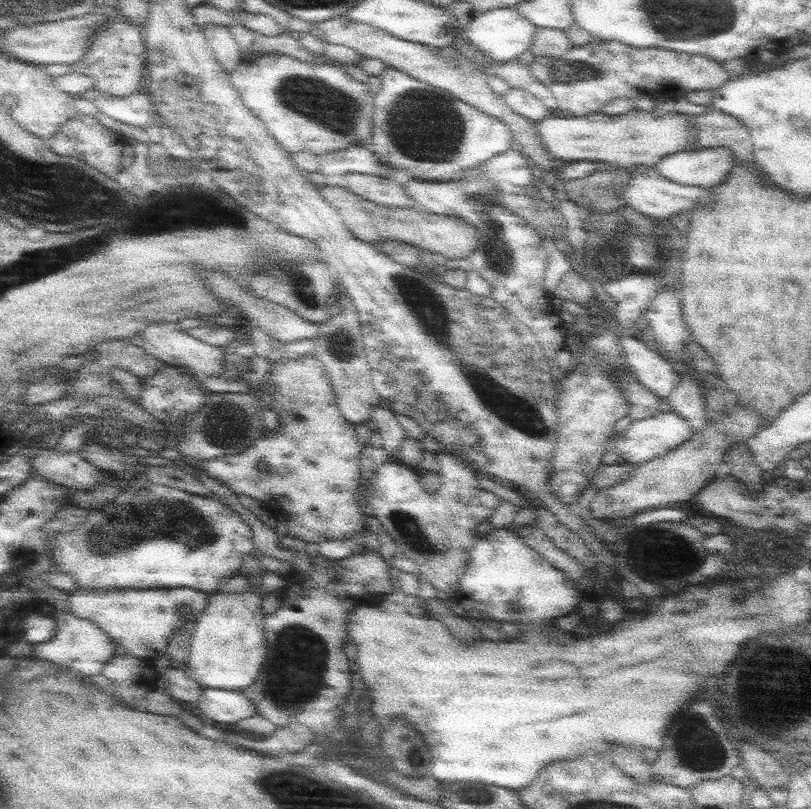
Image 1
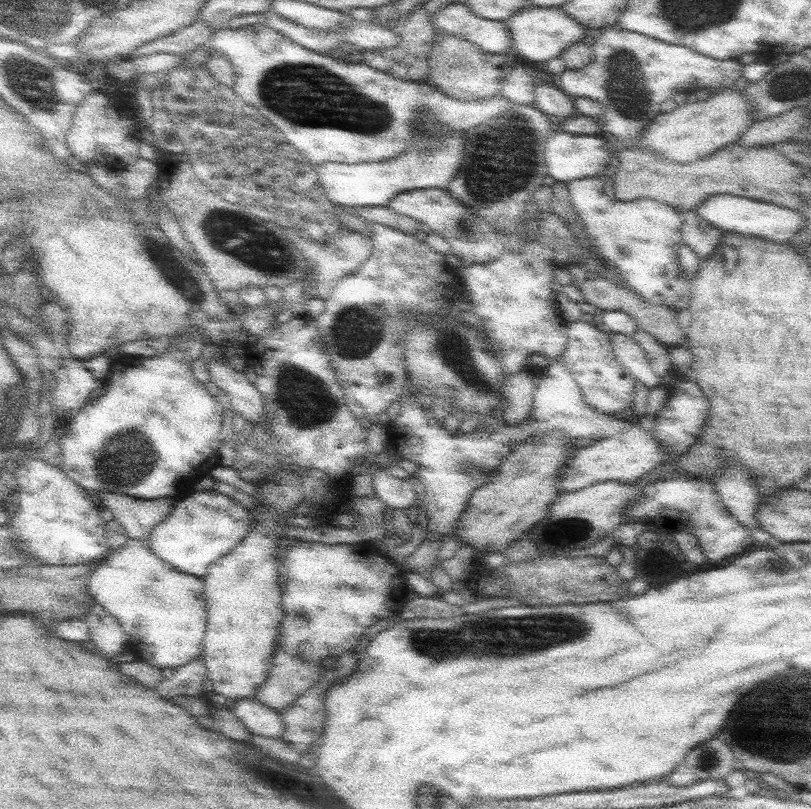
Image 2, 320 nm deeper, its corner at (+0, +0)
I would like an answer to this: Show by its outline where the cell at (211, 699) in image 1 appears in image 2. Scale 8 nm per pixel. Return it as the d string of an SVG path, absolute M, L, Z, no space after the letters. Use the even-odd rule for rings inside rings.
M254 698L236 700L233 711L250 732L264 737L282 739L285 722L280 711L267 707Z

